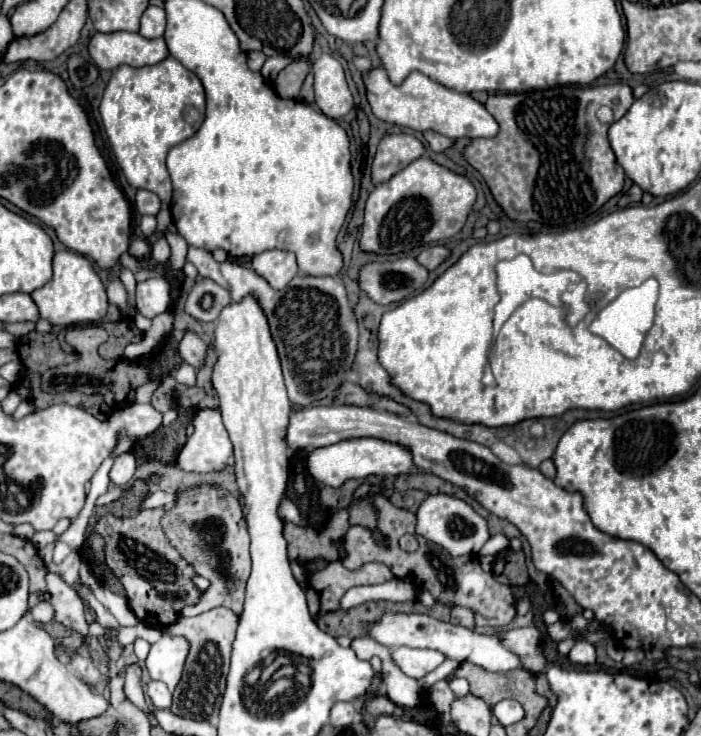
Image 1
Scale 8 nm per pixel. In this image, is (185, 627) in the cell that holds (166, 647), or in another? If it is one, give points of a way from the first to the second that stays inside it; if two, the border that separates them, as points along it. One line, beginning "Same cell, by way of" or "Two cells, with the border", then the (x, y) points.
Two cells, with the border (163, 634), (171, 634), (172, 637), (183, 637), (189, 643), (188, 656), (186, 657), (182, 676), (173, 692)

